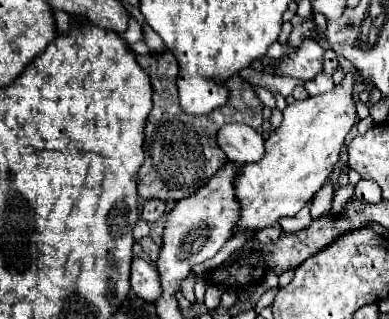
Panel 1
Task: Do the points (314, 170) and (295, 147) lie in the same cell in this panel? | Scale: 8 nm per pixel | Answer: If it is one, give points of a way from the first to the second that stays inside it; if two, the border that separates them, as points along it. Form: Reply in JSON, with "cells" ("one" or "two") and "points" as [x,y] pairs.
{"cells":"one","points":[[301,158]]}

